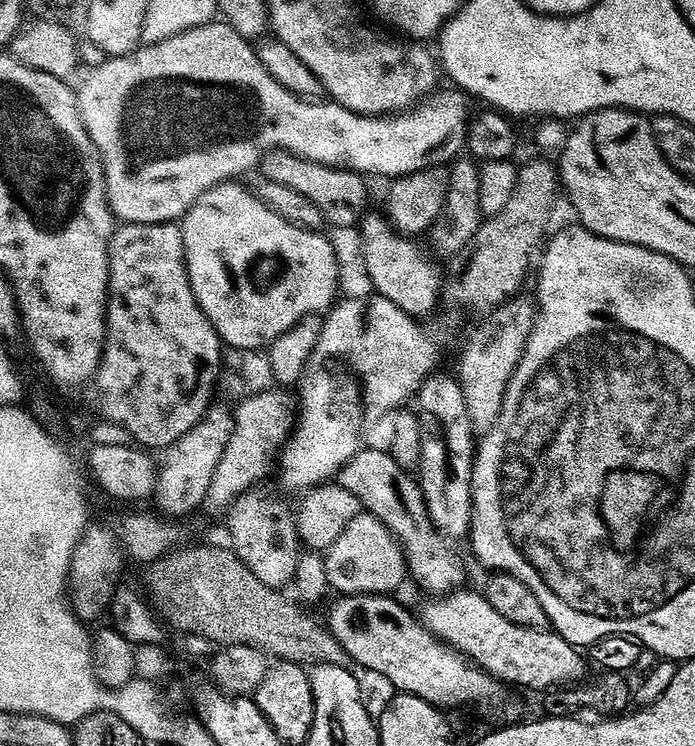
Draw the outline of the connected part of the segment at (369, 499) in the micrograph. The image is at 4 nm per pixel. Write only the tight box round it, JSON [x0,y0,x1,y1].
[338,448,465,594]

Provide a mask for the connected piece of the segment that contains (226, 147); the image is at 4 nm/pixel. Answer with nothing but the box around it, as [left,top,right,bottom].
[79,22,332,225]

